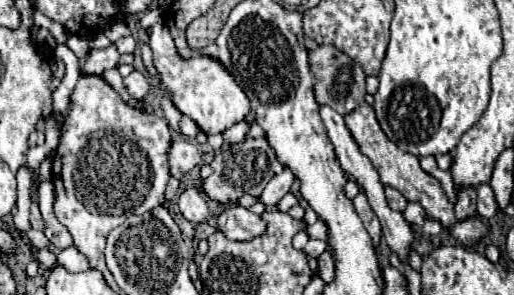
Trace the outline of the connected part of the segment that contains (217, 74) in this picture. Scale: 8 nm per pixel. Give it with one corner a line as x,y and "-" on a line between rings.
155,24
151,28
149,46
153,50
153,66
161,76
161,84
169,90
173,104
181,114
195,120
205,134
225,132
251,112
249,98
245,96
241,86
233,80
233,76
227,72
227,68
219,60
213,60
211,56
195,56
189,60
181,58
165,24

